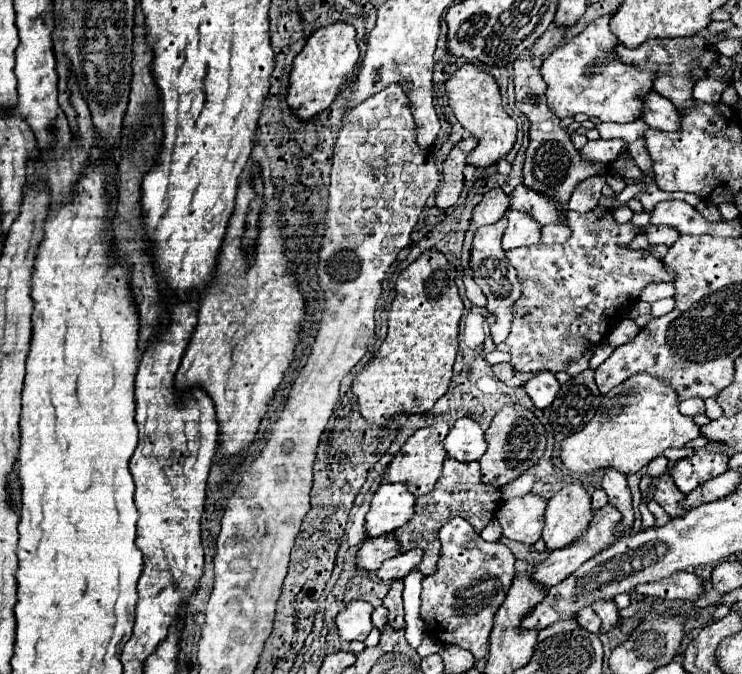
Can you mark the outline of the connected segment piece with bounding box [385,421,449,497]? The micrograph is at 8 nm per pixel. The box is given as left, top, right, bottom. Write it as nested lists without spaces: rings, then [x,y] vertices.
[[[439,421],[439,423],[433,423],[425,429],[419,429],[415,431],[407,441],[405,445],[399,449],[399,453],[393,457],[393,461],[389,463],[389,473],[387,473],[387,481],[389,483],[407,483],[407,489],[415,495],[415,497],[421,497],[421,495],[427,495],[439,475],[441,475],[441,467],[443,467],[443,461],[447,457],[445,449],[443,449],[443,439],[447,437],[449,433],[449,425],[445,421]]]

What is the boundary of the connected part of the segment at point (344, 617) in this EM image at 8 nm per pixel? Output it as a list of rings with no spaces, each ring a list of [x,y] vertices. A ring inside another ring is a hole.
[[[351,601],[345,611],[341,611],[335,619],[339,627],[341,641],[365,641],[365,637],[371,633],[371,613],[373,607],[367,601]]]

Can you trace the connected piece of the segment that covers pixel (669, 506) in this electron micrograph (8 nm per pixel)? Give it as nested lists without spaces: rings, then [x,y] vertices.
[[[665,473],[659,477],[657,485],[655,485],[655,495],[653,499],[667,511],[667,515],[671,519],[675,517],[683,517],[687,513],[685,507],[679,507],[679,503],[685,499],[685,495],[675,487],[675,483],[671,481],[671,477]]]

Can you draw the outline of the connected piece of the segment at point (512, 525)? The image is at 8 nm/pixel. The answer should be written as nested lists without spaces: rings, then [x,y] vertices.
[[[533,493],[503,501],[495,513],[495,519],[503,527],[503,535],[525,545],[533,545],[535,541],[539,541],[545,503],[545,499]]]

